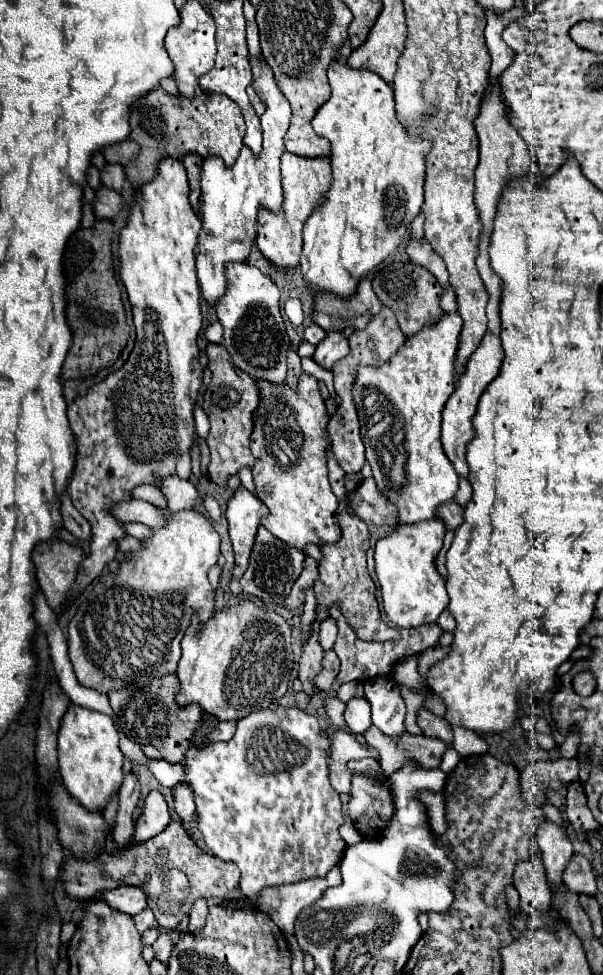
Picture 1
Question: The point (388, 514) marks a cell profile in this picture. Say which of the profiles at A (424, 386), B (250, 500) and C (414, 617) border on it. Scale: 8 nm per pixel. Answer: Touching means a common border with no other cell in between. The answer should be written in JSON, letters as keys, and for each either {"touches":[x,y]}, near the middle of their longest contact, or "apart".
{"A":{"touches":[386,498]},"B":"apart","C":{"touches":[374,566]}}

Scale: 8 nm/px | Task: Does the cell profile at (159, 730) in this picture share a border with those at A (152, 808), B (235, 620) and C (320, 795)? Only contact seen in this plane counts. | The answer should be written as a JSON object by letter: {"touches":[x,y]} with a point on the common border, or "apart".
{"A":"apart","B":{"touches":[187,704]},"C":{"touches":[178,763]}}

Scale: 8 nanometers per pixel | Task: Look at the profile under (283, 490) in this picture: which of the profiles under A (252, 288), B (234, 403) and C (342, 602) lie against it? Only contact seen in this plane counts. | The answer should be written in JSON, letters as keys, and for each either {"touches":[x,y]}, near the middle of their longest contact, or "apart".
{"A":{"touches":[270,381]},"B":{"touches":[253,424]},"C":{"touches":[335,542]}}

